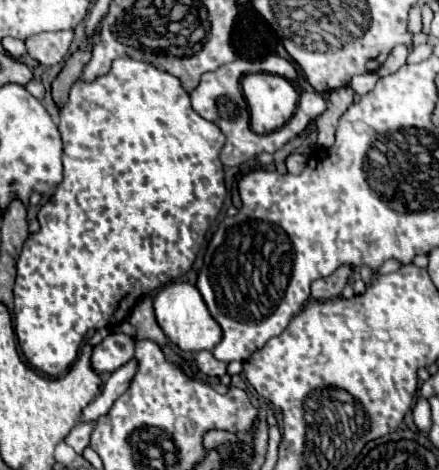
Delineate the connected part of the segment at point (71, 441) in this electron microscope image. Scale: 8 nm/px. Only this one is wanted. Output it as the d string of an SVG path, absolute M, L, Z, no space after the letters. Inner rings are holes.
M79 422L79 424L75 424L75 428L67 434L65 442L67 442L77 454L81 454L81 452L89 446L89 436L91 436L93 426L95 426L95 422Z

